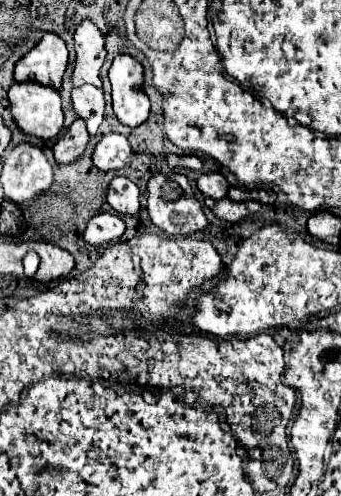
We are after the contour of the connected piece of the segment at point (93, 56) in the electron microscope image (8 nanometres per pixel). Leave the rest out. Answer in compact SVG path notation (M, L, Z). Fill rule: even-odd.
M83 21L75 29L75 71L73 71L73 85L95 85L103 87L103 81L99 77L99 69L105 61L105 45L103 35L91 21Z

